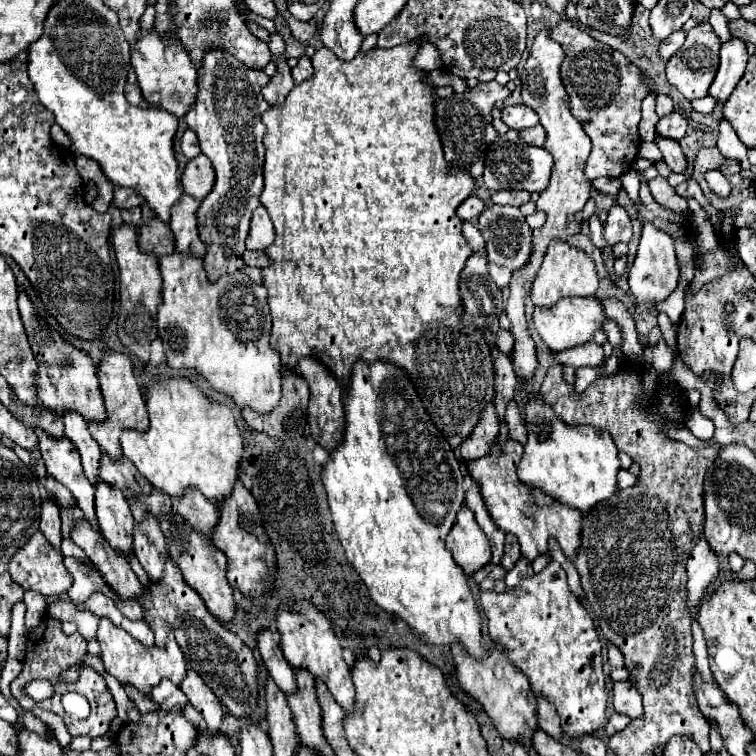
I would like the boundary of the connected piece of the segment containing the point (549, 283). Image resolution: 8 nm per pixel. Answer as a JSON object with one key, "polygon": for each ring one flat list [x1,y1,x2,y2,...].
{"polygon":[[552,241,544,253,544,261,532,283,532,303,542,307,552,307,560,297,576,295,576,297,592,297,598,289,598,275,594,261,588,253,578,247,568,245,566,241]]}

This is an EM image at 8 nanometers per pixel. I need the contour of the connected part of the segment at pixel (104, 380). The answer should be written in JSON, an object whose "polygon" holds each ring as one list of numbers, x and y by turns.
{"polygon":[[108,351,98,365,98,379,100,379,108,419,104,419,104,423,90,423,90,433,98,441,102,451,106,451,112,459,120,459,122,457,120,431,126,427,134,427,134,429,146,429,148,427,146,403,144,403,144,397,140,393,140,387,138,387,134,375,132,375,132,361,126,355]]}

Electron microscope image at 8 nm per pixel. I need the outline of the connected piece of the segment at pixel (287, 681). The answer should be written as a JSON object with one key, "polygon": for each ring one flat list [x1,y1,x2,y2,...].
{"polygon":[[260,629,258,633,258,649,262,655,262,661,270,673,270,677,276,681,276,685,284,693,296,691,296,679,294,679,294,669,288,665,284,659,278,641,274,639,274,633,270,629]]}

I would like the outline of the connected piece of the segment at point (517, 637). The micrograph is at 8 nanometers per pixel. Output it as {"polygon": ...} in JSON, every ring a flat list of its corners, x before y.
{"polygon":[[550,561,540,573,528,579,520,579,516,587,506,589,504,593,482,591,480,601,488,619,490,637,508,651,512,663,516,663,516,667,528,677,532,693,536,697,544,697,556,707,562,719,562,731,570,737,582,737,604,727,608,695,596,625,584,605,578,601,578,597,570,591,566,583,566,573,560,563]]}

